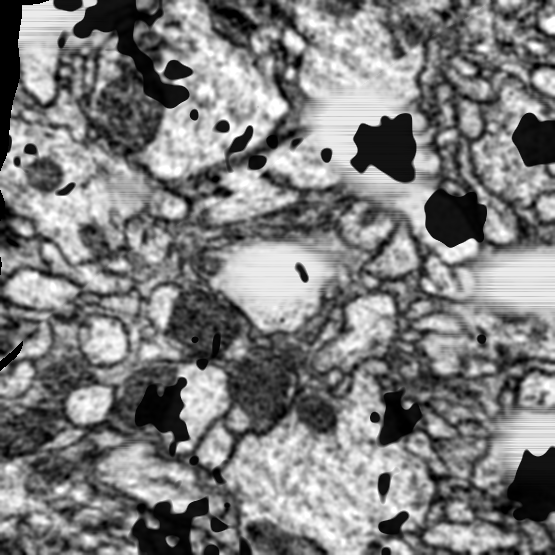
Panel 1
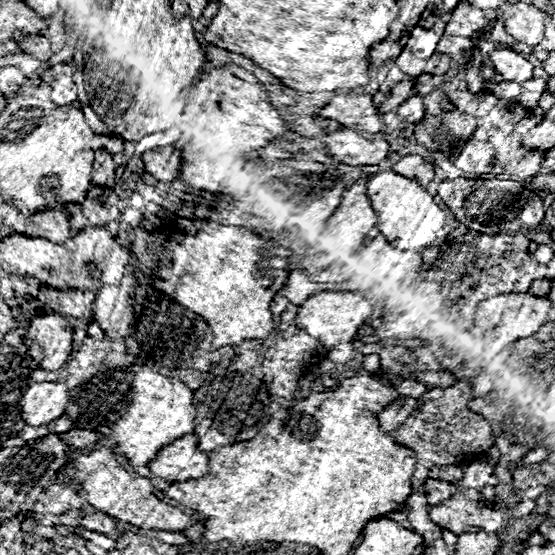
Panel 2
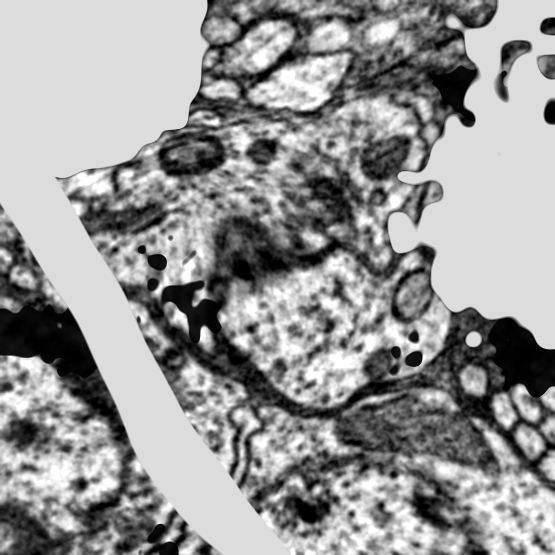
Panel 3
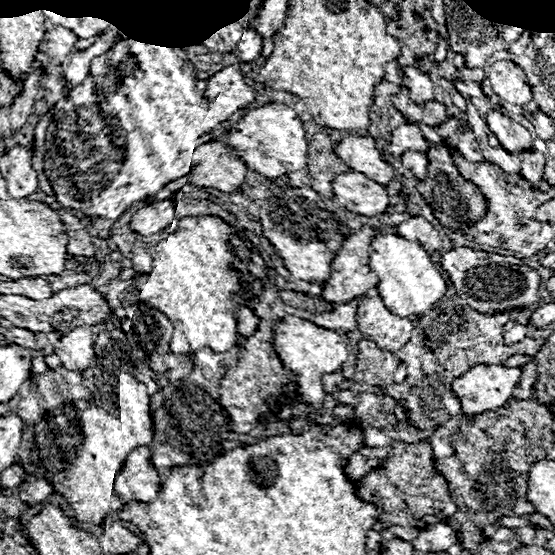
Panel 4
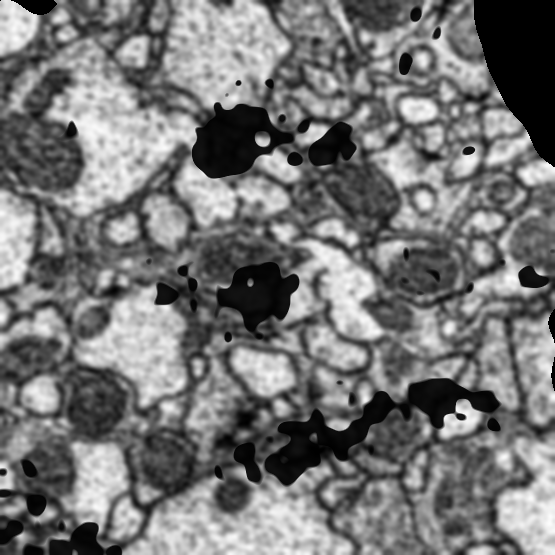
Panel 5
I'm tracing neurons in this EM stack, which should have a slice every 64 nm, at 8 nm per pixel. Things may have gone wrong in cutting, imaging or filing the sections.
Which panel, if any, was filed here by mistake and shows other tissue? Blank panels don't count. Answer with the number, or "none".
3

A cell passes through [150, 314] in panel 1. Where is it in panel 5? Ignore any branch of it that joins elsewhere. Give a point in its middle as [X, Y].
[42, 397]

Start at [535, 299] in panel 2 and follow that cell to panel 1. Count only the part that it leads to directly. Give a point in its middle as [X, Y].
[543, 393]

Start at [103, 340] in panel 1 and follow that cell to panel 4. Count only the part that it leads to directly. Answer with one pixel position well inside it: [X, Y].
[6, 369]

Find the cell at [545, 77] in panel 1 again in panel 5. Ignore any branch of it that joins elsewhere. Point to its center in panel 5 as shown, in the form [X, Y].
[417, 111]

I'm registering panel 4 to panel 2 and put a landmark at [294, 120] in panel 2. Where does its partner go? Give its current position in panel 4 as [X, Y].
[312, 154]

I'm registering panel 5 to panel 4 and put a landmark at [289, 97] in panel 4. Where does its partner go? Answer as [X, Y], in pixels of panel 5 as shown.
[183, 99]

